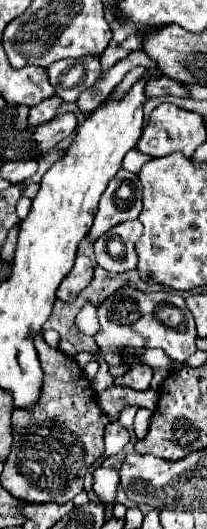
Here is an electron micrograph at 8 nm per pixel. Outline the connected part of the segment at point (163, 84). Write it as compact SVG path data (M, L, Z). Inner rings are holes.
M157 77L157 79L149 79L149 81L145 83L145 95L147 95L149 99L153 99L153 97L163 97L163 95L187 97L187 89L185 89L181 83L169 79L169 77Z

